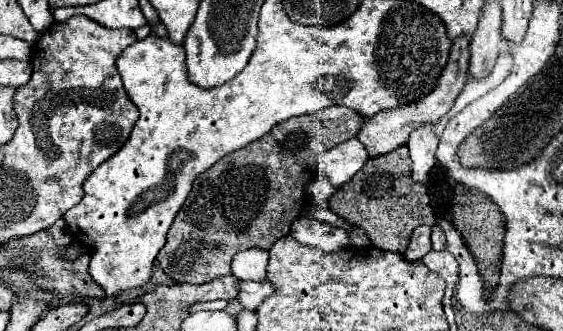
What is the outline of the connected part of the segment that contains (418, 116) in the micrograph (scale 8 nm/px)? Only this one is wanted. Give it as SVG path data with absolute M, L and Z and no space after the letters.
M466 36L454 38L448 64L446 64L442 76L438 78L438 86L436 86L430 94L426 94L424 98L420 98L420 100L414 102L414 104L408 104L408 106L402 106L402 108L396 108L396 110L384 110L384 112L378 112L374 118L364 120L364 126L362 126L360 132L358 132L358 140L366 146L370 158L380 156L380 154L386 154L386 152L392 152L392 150L404 146L412 130L416 130L416 128L422 126L424 122L436 124L438 118L442 118L442 116L452 108L456 96L462 92L464 84L468 82L468 64L470 64L470 62L468 62L468 60L470 60L470 50L468 50L468 46L470 46L470 40L468 40Z

